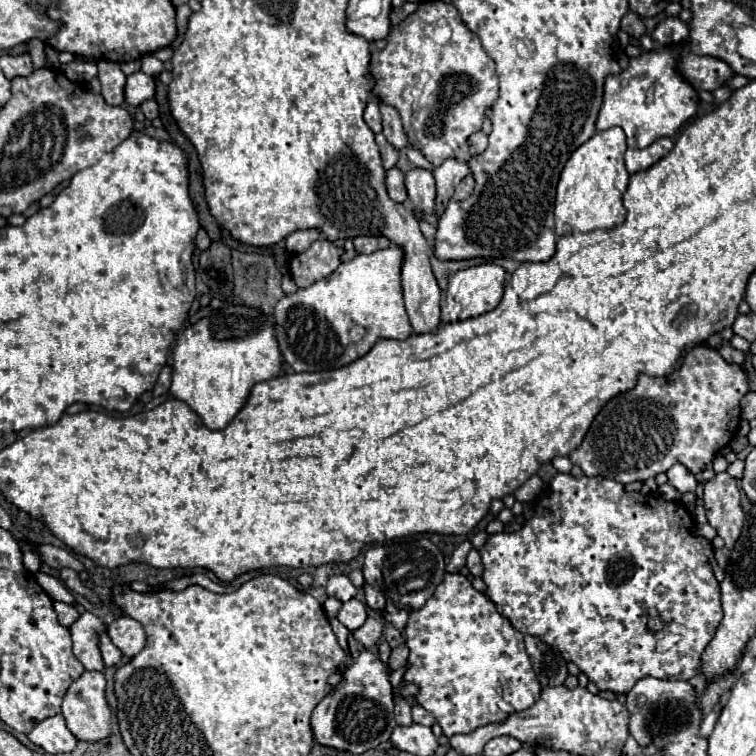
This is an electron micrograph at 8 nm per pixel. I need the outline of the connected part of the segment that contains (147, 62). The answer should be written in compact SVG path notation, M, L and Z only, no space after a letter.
M153 54L144 56L141 59L141 70L151 76L155 76L164 70L164 64Z

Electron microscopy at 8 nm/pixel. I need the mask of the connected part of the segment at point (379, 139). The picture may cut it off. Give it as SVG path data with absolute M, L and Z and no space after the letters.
M378 134L378 136L376 136L376 144L378 144L378 148L380 148L384 168L386 168L386 170L394 168L394 164L398 162L398 150L384 138L384 134Z

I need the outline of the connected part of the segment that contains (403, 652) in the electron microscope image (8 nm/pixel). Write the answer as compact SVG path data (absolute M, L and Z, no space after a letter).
M398 644L398 646L394 646L392 648L392 656L390 656L390 660L388 660L388 668L390 670L398 670L398 668L402 668L406 662L408 662L408 646L406 644Z

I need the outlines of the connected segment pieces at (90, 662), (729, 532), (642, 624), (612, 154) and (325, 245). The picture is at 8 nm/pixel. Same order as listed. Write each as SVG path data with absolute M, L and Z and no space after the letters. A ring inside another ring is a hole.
M84 612L72 626L72 644L74 644L74 656L82 662L84 670L104 670L104 662L98 650L98 634L106 630L100 618L96 618L92 612Z
M728 472L716 474L714 480L704 484L702 498L710 526L724 538L726 548L732 548L746 520L740 506L740 488L736 478L732 478Z
M558 472L552 476L552 480L548 482L548 490L536 498L534 504L534 516L518 530L518 532L500 532L500 534L492 534L484 548L480 550L482 556L482 564L484 564L484 574L482 580L486 584L486 596L494 602L498 614L502 614L504 618L508 618L512 622L512 626L522 632L522 634L530 634L540 638L544 644L548 644L550 648L556 648L562 658L566 662L574 662L580 672L584 672L588 676L590 682L594 682L598 686L598 690L610 690L614 694L628 694L628 690L642 678L646 676L654 676L660 680L690 680L692 676L698 674L698 662L700 656L704 652L704 648L708 646L708 642L714 638L714 632L722 620L722 606L720 606L720 590L718 590L718 580L714 576L712 570L712 560L714 560L714 546L710 540L698 536L694 532L696 524L690 516L690 512L680 504L680 502L668 502L662 500L658 494L644 494L644 492L626 492L624 484L612 480L612 478L604 478L604 476L580 476L574 478L572 474L564 474ZM650 612L660 612L668 618L670 628L678 634L682 634L682 640L672 646L668 652L658 654L654 650L656 646L656 632L648 628L648 614Z
M610 128L596 132L568 158L556 188L554 216L558 236L590 230L610 230L624 222L626 208L622 204L622 196L630 180L630 174L624 166L626 150L626 134L622 134L618 128Z
M322 238L316 240L306 252L290 258L290 276L298 288L308 288L314 282L330 276L342 262L344 248Z

